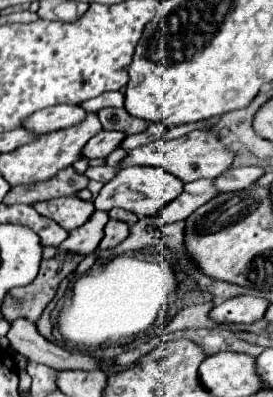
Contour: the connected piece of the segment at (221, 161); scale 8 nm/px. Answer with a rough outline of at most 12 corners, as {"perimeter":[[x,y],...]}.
{"perimeter":[[211,131],[131,149],[121,167],[215,179],[233,153]]}

